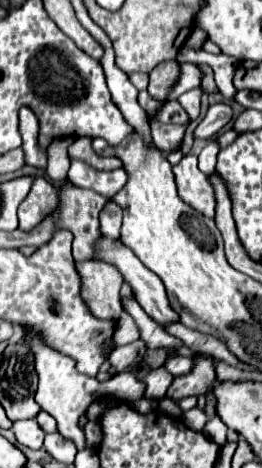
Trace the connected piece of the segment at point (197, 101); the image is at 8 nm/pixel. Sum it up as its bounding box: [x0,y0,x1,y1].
[178,87,202,122]

